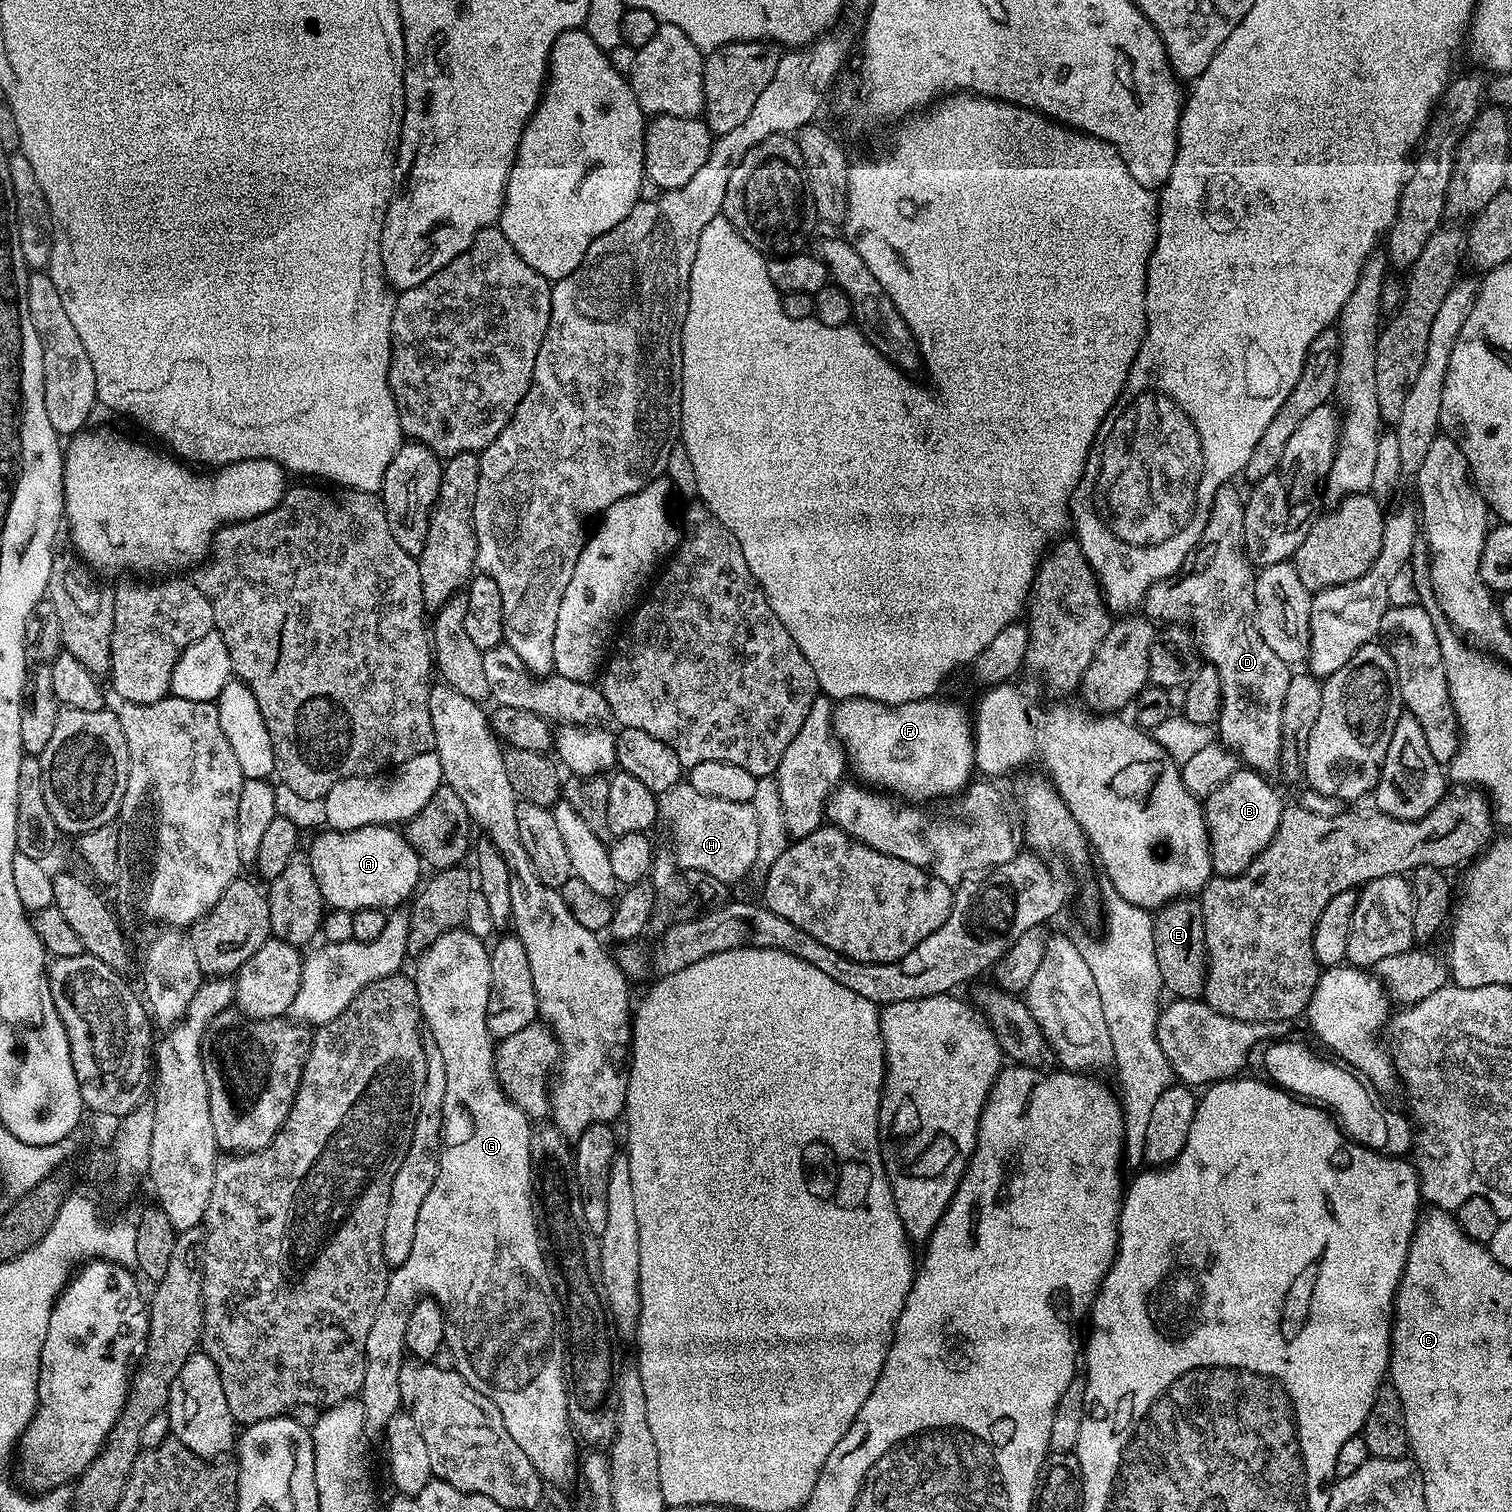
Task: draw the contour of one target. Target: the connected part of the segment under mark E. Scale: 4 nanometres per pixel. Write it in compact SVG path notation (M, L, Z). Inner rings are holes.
M1181 898L1167 901L1155 913L1152 929L1154 930L1154 954L1158 958L1158 970L1162 974L1162 982L1173 997L1182 1000L1194 1000L1204 995L1204 978L1208 970L1208 951L1204 941L1204 919L1199 899Z

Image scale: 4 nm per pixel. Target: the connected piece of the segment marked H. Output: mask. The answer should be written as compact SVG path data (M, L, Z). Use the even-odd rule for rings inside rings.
M681 782L659 793L658 816L672 831L671 855L681 869L689 868L700 876L710 875L729 886L753 869L758 854L758 814L754 814L752 804L706 798L694 786Z

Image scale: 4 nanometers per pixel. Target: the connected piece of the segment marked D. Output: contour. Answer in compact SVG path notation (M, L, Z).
M1232 486L1222 487L1212 499L1203 540L1190 567L1171 583L1153 584L1144 596L1142 612L1153 622L1165 620L1168 626L1187 625L1199 655L1218 672L1221 680L1219 743L1231 749L1243 763L1245 760L1249 769L1269 774L1280 767L1280 747L1284 741L1280 715L1290 665L1266 646L1256 629L1256 573L1244 550L1242 496Z

